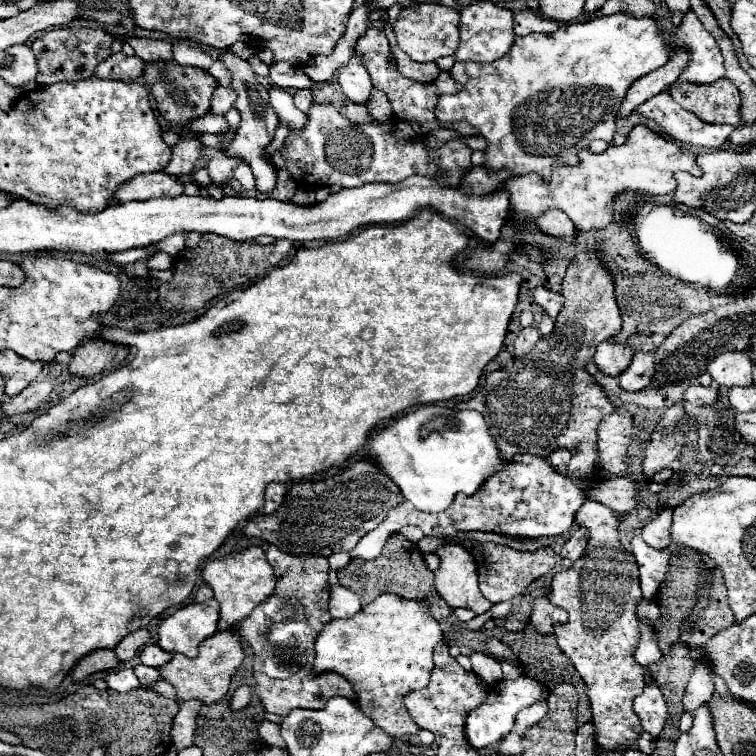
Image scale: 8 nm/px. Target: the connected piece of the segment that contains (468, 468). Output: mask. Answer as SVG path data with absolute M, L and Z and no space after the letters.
M424 405L398 417L392 425L372 435L368 449L370 455L376 459L376 463L380 463L380 467L384 467L384 471L388 471L388 475L396 481L404 497L424 513L444 511L452 503L456 493L464 493L464 495L478 493L478 489L482 489L486 479L492 477L496 471L502 471L506 465L506 461L500 455L498 443L490 433L490 427L482 413L458 411L440 405Z

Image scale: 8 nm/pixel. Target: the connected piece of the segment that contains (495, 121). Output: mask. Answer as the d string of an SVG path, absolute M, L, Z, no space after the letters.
M616 13L616 15L610 15L610 17L598 17L598 19L592 19L592 21L586 21L586 23L564 23L558 31L554 33L530 33L526 37L516 37L516 41L512 43L510 51L492 61L492 63L456 63L448 75L452 79L456 79L456 83L462 85L462 91L454 93L454 95L440 95L438 97L438 105L436 105L436 119L440 123L440 129L448 129L450 125L454 123L460 123L460 121L466 121L468 125L472 125L476 129L476 133L480 133L484 139L486 139L486 159L484 159L484 167L490 171L490 173L498 173L502 169L510 169L514 175L524 175L524 173L538 173L544 181L550 181L550 175L552 175L552 169L556 165L576 165L580 163L578 159L578 153L582 149L588 149L588 145L594 141L594 139L602 139L602 141L612 141L614 137L614 127L616 127L616 119L618 119L618 109L620 109L620 103L628 91L628 87L642 75L658 69L660 65L664 65L670 57L670 41L664 39L664 35L660 35L660 29L656 27L654 19L652 17L642 17L642 19L634 19L630 15L624 15L624 13Z

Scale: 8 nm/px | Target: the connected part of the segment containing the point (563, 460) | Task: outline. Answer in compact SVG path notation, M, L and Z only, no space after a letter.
M556 449L548 461L552 463L552 467L560 473L560 475L568 475L568 461L570 461L570 451L566 449Z

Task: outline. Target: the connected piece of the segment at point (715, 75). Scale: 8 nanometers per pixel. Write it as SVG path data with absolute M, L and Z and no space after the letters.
M692 11L684 16L674 37L672 47L688 51L690 61L684 73L670 87L676 87L680 83L708 85L724 77L724 65L718 43L710 37L710 33L704 29L704 25Z

